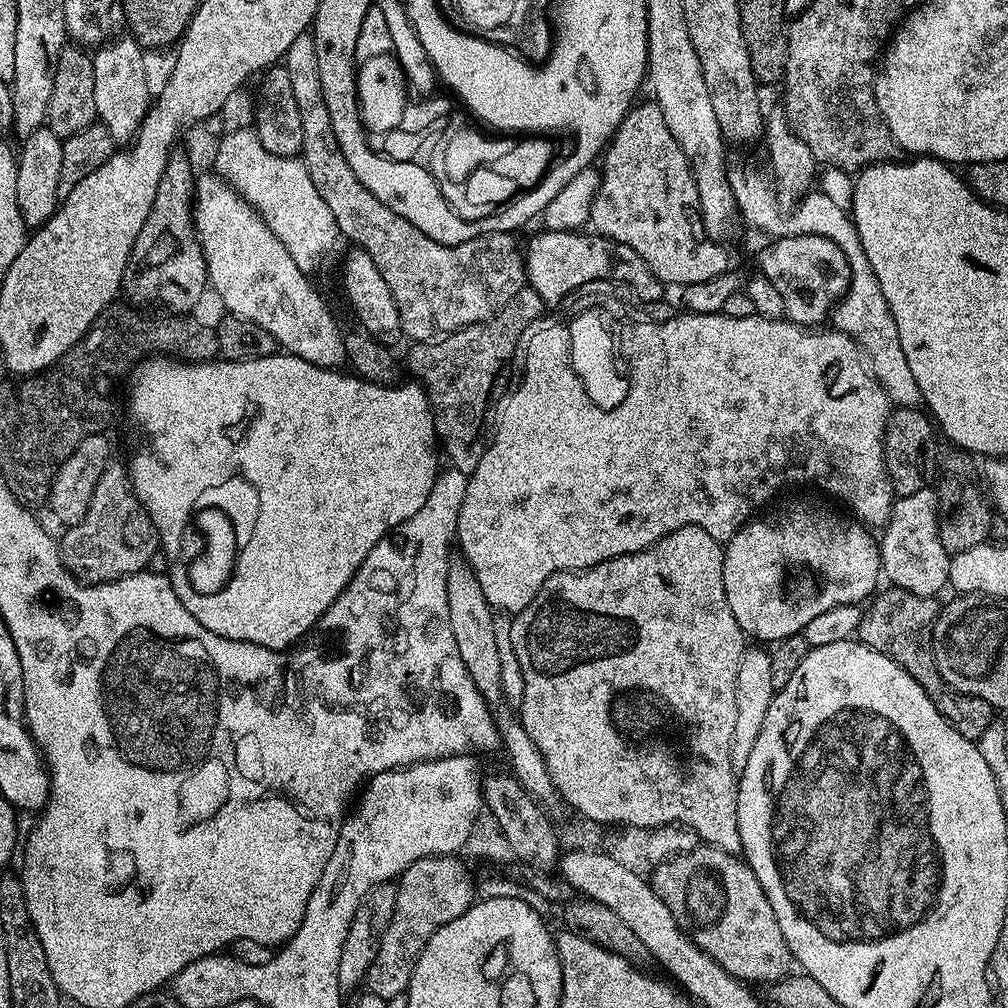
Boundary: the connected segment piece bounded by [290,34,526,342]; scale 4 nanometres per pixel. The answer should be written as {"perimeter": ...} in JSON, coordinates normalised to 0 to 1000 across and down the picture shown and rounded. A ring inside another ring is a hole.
{"perimeter":[[[303,34],[292,38],[292,42],[288,42],[288,53],[288,60],[295,63],[295,67],[293,65],[288,71],[288,80],[300,115],[300,158],[306,164],[315,190],[319,196],[323,196],[323,204],[327,204],[327,210],[331,212],[334,227],[340,233],[342,230],[350,238],[350,243],[367,252],[371,264],[375,264],[379,276],[383,276],[383,284],[387,284],[397,309],[400,332],[405,332],[409,339],[429,339],[445,329],[453,329],[465,325],[467,321],[478,321],[488,316],[522,285],[522,254],[518,246],[512,243],[513,235],[506,230],[485,229],[484,234],[476,234],[473,238],[472,235],[465,236],[454,244],[438,244],[431,240],[431,236],[423,236],[415,224],[403,220],[403,216],[387,208],[387,204],[375,200],[375,196],[371,196],[371,192],[359,185],[355,173],[351,173],[347,161],[343,161],[339,145],[335,145],[335,133],[331,133],[331,121],[327,119],[327,109],[323,107],[323,97],[319,93],[319,77],[313,75],[315,50],[312,46],[312,36]]]}

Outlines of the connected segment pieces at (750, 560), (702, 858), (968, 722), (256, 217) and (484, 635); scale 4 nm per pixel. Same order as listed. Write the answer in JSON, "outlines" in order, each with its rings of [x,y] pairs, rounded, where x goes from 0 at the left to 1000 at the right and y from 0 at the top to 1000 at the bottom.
{"outlines":[[[[788,500],[782,505],[776,505],[774,509],[766,509],[758,516],[747,515],[733,525],[726,532],[726,535],[721,537],[718,544],[718,584],[720,585],[722,600],[739,628],[743,632],[751,631],[754,635],[777,637],[783,631],[795,630],[798,622],[807,613],[812,613],[812,609],[819,609],[819,605],[834,603],[837,599],[852,600],[854,598],[853,595],[857,594],[857,596],[860,596],[870,586],[869,578],[875,575],[874,541],[871,539],[870,533],[868,536],[860,527],[865,529],[853,516],[846,514],[844,511],[832,512],[829,508],[822,508],[819,504],[810,503],[806,500],[796,500],[794,502]]],[[[693,839],[656,856],[650,862],[649,880],[658,895],[670,906],[671,912],[683,922],[687,933],[709,950],[725,968],[747,977],[765,978],[787,963],[788,949],[776,919],[772,919],[768,897],[762,894],[749,863],[734,851],[731,846],[721,845],[713,839]]],[[[881,581],[881,584],[875,587],[860,600],[861,607],[859,603],[854,610],[851,624],[853,638],[891,657],[891,661],[898,663],[917,682],[921,691],[943,716],[946,724],[950,724],[950,728],[954,728],[959,734],[971,735],[975,726],[986,716],[986,703],[969,690],[945,686],[937,675],[937,668],[930,659],[925,629],[925,623],[928,622],[930,612],[935,606],[934,600],[929,600],[930,596],[926,592],[912,591],[888,581]]],[[[195,174],[192,195],[192,221],[206,261],[206,275],[214,279],[234,309],[258,318],[287,345],[317,358],[319,365],[336,366],[343,357],[342,330],[337,329],[324,300],[250,201],[221,175],[209,174]]],[[[456,554],[447,561],[445,567],[446,615],[452,633],[451,646],[458,649],[458,659],[464,663],[472,677],[472,682],[479,686],[481,693],[490,696],[498,683],[498,649],[492,623],[490,604],[480,592],[475,573],[469,567],[463,555]]]]}

